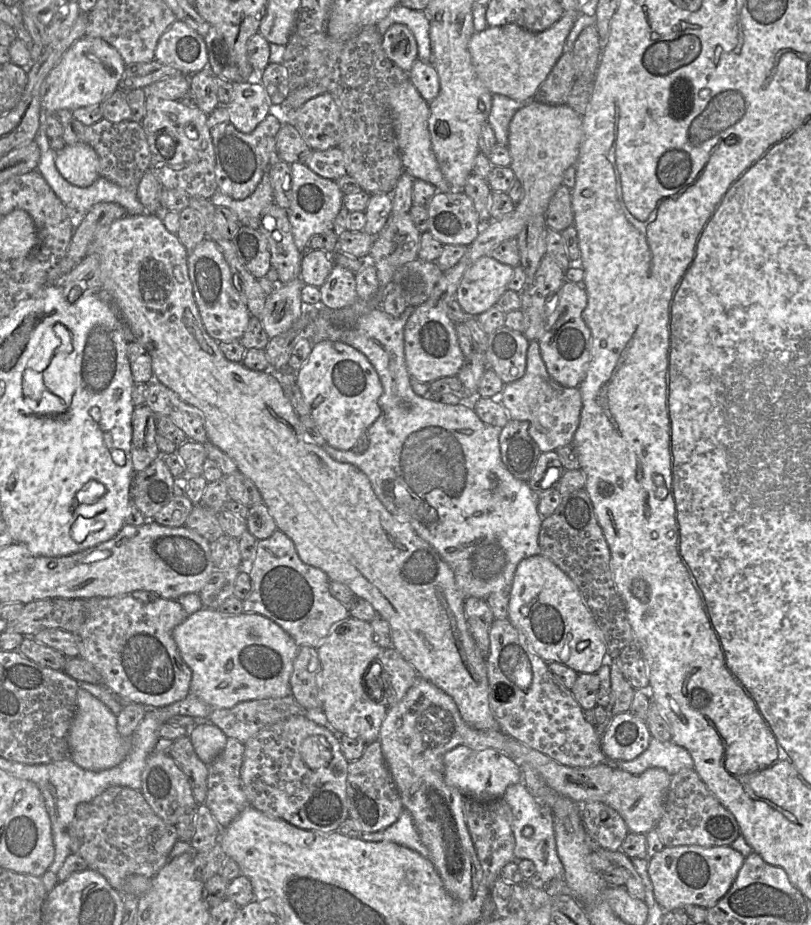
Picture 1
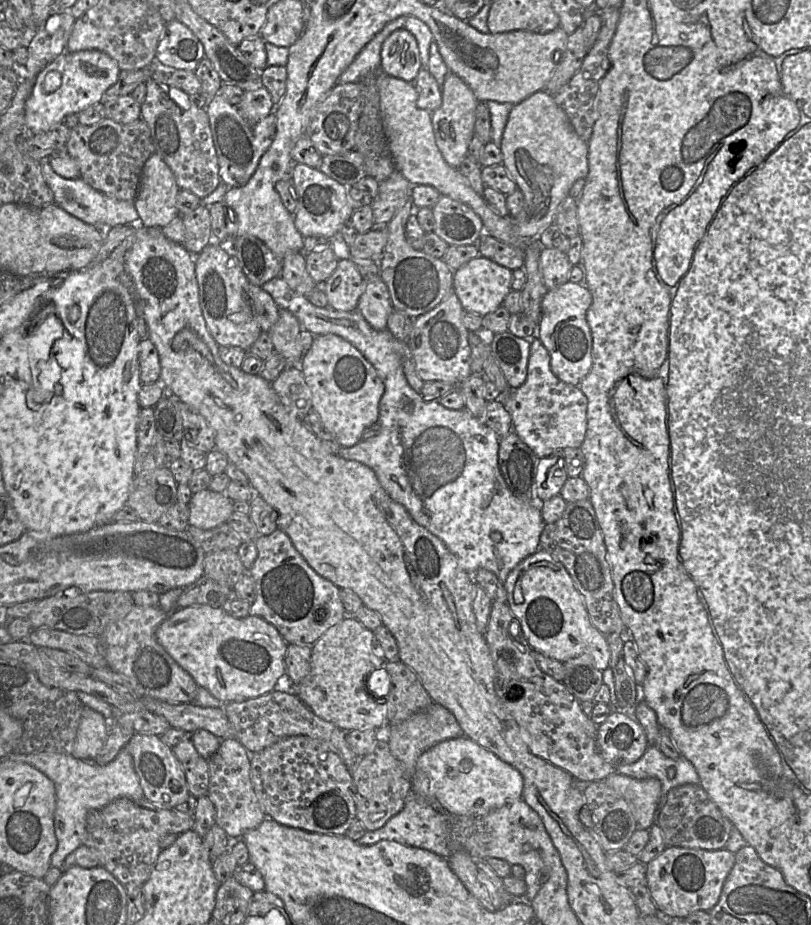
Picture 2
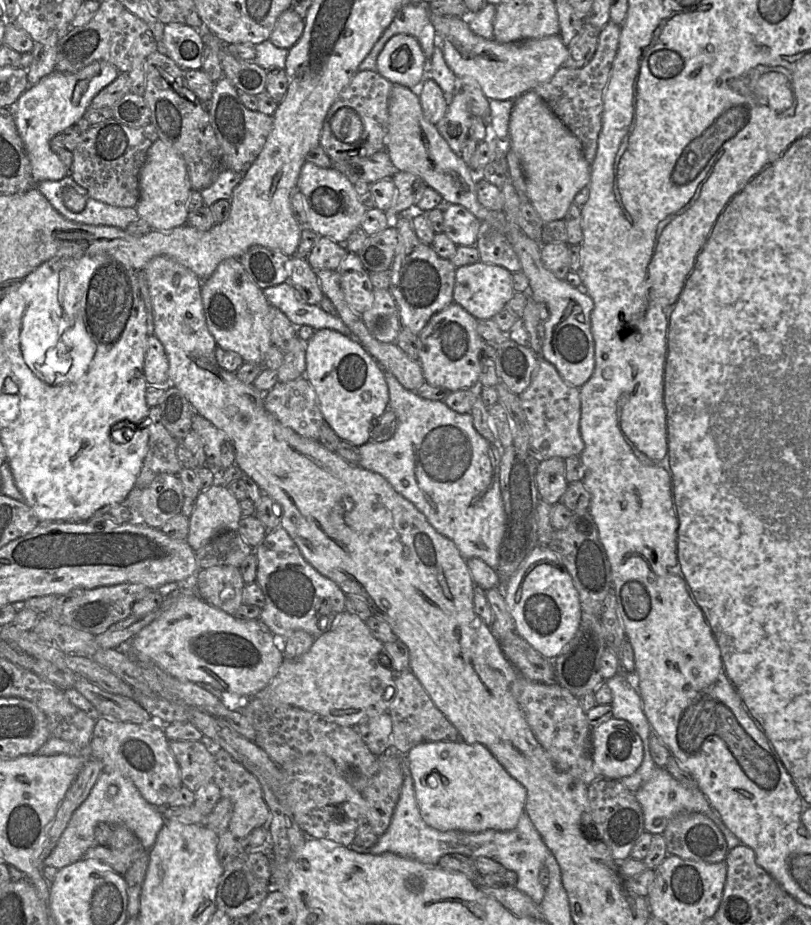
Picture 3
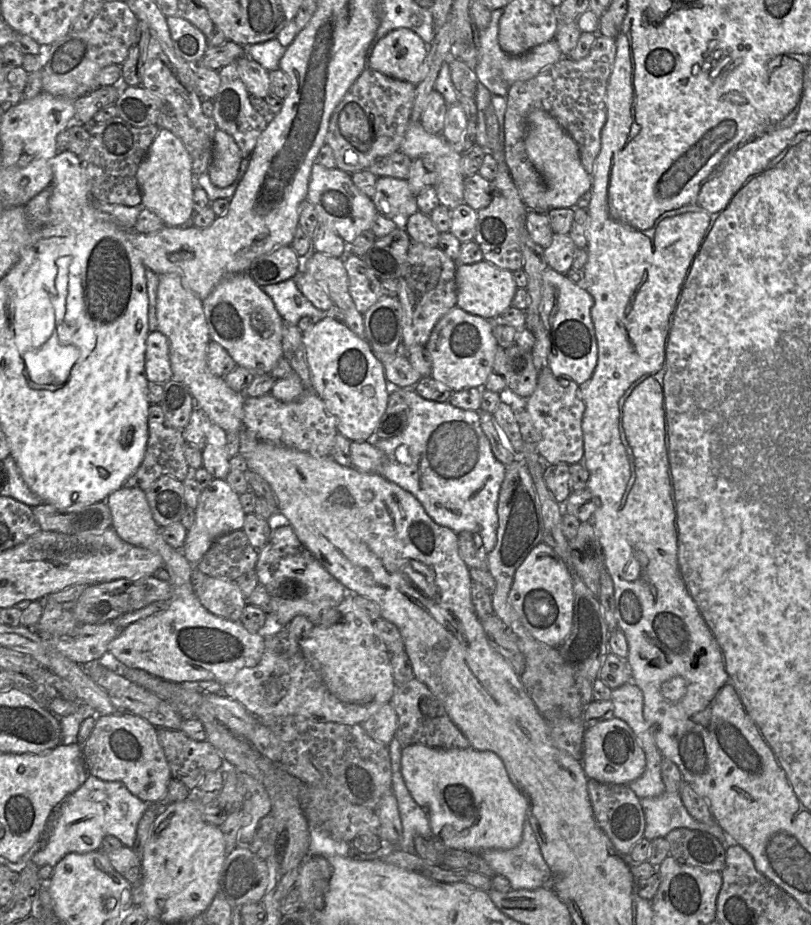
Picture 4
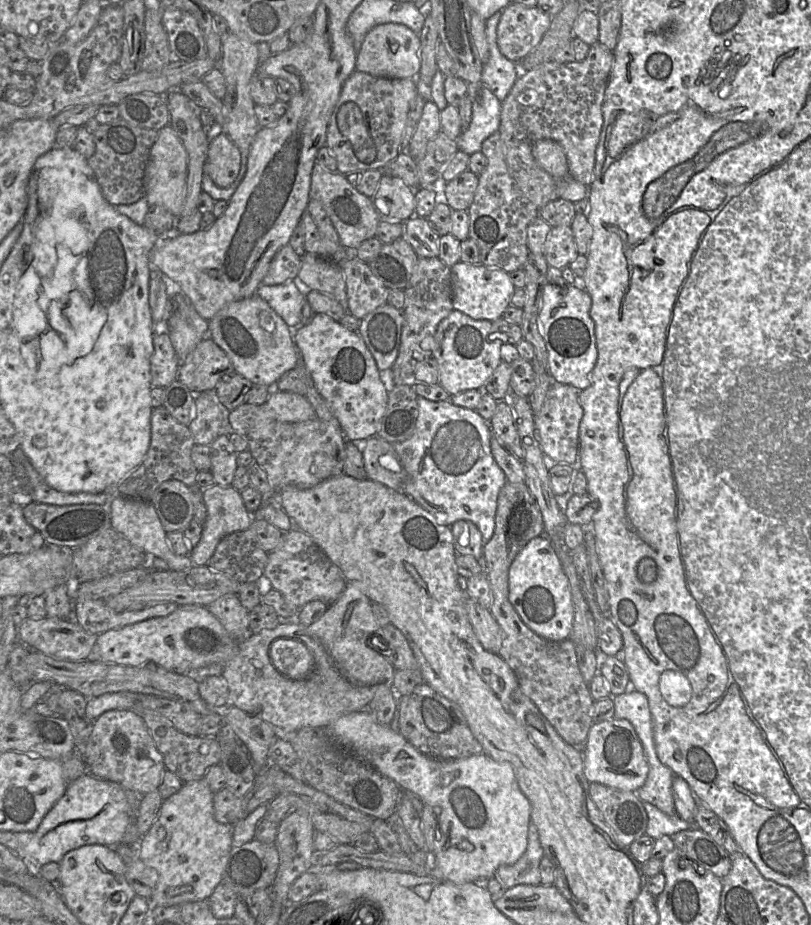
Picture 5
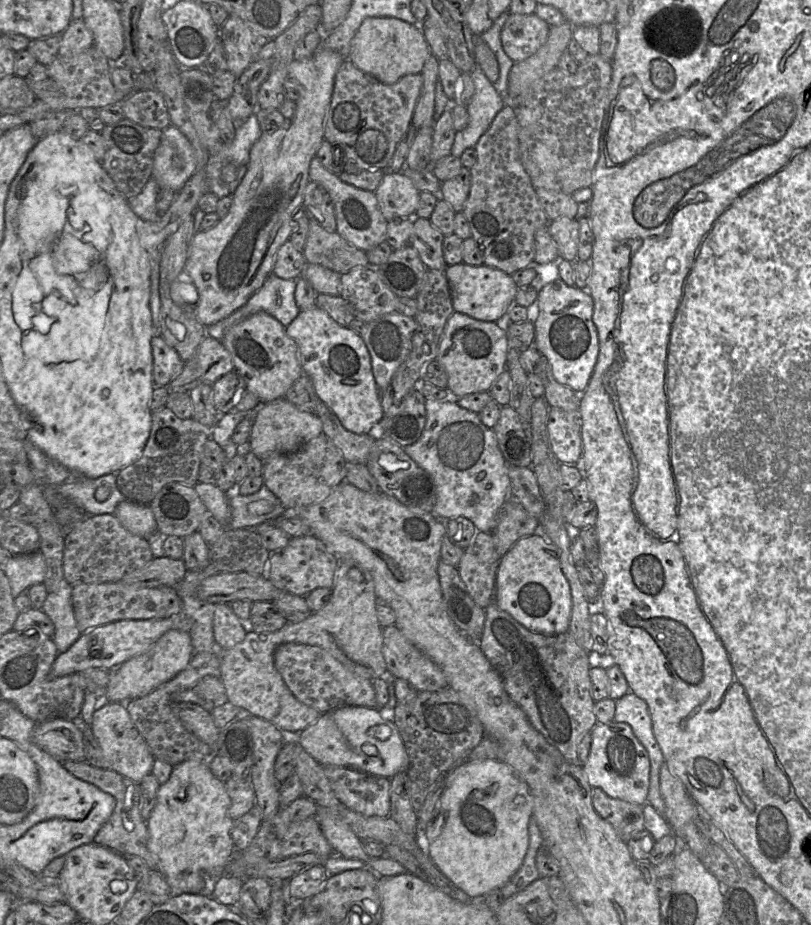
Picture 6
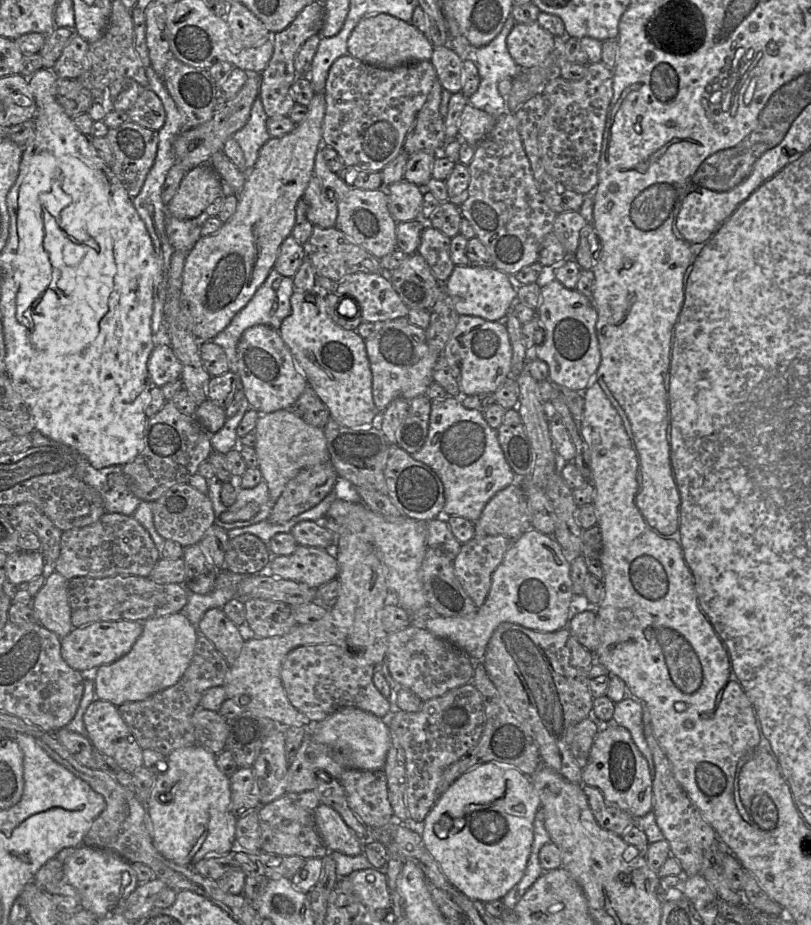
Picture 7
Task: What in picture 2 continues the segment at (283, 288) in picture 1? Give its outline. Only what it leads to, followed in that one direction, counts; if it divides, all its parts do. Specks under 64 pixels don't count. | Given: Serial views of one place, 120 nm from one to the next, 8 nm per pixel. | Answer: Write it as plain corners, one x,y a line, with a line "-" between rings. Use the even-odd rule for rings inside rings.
280,309
278,319
268,331
274,351
281,354
288,365
299,365
304,353
300,343
301,326
288,310

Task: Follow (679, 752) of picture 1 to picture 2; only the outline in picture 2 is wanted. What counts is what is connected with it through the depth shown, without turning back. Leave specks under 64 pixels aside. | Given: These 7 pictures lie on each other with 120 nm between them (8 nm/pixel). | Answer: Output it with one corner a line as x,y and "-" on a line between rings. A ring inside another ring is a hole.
649,745
636,762
615,766
615,772
638,780
658,779
661,783
661,805
671,789
685,784
699,785
700,782
696,769
687,759
670,759
654,745

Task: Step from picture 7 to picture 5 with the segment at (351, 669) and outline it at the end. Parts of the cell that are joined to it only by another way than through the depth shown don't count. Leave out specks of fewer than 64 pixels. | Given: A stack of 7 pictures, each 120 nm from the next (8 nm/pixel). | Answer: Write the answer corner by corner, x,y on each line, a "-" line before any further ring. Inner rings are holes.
296,639
275,640
270,645
269,656
273,666
289,679
306,679
315,668
312,653
304,643

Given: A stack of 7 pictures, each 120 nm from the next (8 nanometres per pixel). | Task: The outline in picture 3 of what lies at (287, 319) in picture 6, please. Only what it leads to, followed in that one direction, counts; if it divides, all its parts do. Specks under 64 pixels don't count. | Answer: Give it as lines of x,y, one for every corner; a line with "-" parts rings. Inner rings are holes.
289,282
267,287
262,291
269,304
284,313
295,327
308,325
315,331
331,329
352,337
349,328
337,315
326,313
319,305
309,305
299,300

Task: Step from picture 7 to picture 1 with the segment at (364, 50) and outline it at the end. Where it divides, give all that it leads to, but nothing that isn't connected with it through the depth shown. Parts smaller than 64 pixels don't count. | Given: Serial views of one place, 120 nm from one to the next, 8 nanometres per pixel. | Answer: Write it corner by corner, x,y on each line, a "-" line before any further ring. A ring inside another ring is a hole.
395,23
384,33
383,50
387,57
406,73
418,59
416,40
403,24

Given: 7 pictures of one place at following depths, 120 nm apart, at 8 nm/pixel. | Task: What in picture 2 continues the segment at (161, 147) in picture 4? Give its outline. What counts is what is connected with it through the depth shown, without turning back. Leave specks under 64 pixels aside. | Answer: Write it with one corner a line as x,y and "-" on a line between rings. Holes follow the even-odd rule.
157,153
146,161
134,205
140,225
162,229
180,216
176,207
178,187
171,169

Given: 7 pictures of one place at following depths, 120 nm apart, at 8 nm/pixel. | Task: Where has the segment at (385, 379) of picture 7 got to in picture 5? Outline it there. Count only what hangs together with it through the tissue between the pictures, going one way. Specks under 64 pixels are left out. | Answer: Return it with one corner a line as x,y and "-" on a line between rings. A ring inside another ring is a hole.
378,307
360,320
358,334
371,352
379,371
392,368
401,344
404,308

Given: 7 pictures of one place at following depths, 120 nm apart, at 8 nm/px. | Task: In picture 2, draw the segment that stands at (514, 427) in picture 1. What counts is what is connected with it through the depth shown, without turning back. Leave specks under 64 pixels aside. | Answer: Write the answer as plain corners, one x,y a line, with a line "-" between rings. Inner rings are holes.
511,431
500,438
501,473
511,493
522,502
530,504
533,501
539,460
516,432

